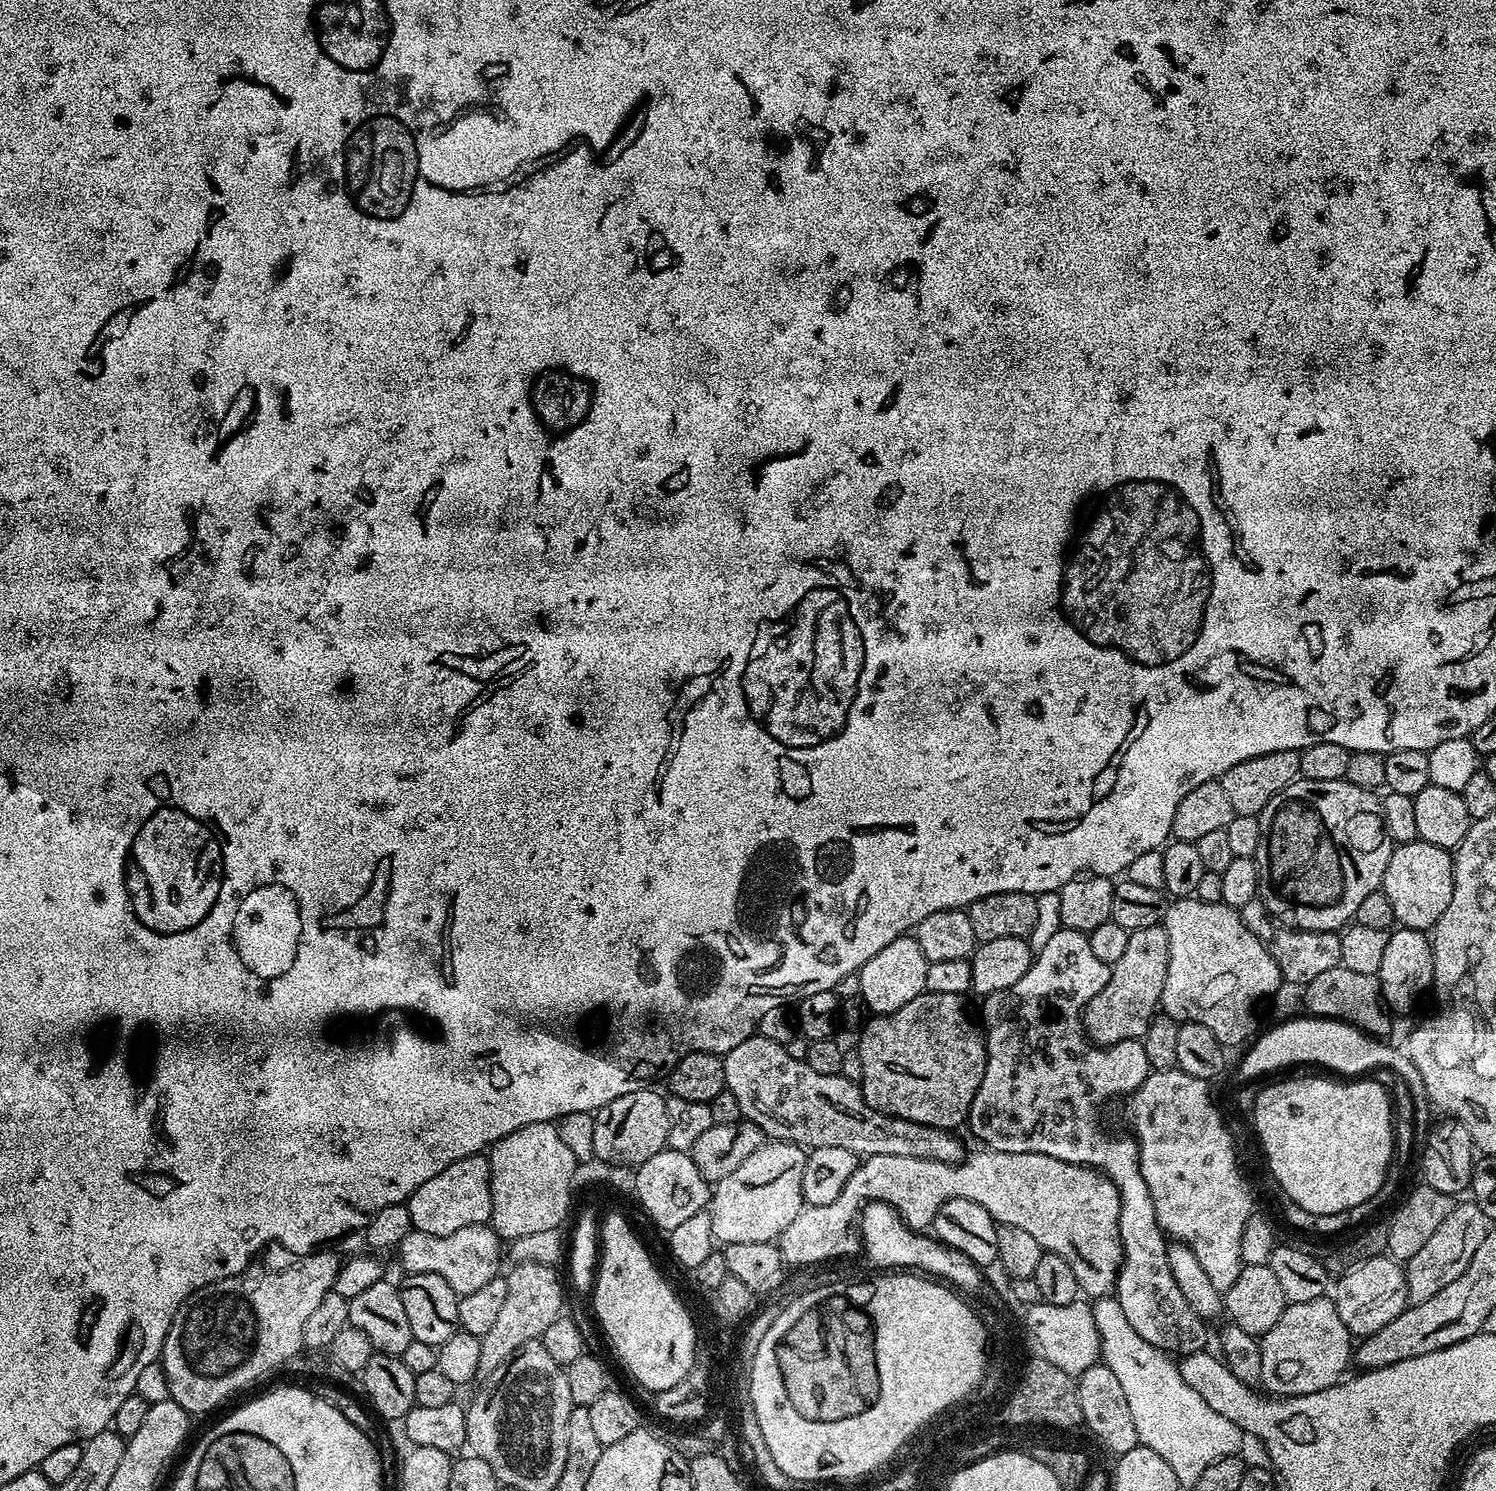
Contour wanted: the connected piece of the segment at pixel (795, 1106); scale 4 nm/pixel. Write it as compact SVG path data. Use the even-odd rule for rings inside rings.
M753 1034L746 1042L738 1042L734 1050L723 1053L726 1082L724 1086L738 1098L738 1106L742 1106L742 1117L754 1122L765 1134L774 1140L789 1140L811 1150L818 1146L846 1146L846 1150L854 1150L856 1155L877 1156L878 1154L906 1154L914 1158L930 1158L947 1164L958 1164L966 1155L966 1147L956 1137L955 1131L947 1128L935 1128L918 1122L910 1122L906 1118L887 1116L871 1108L866 1102L864 1093L860 1091L855 1079L818 1074L818 1070L810 1070L807 1060L792 1058L785 1045L770 1042L770 1038Z

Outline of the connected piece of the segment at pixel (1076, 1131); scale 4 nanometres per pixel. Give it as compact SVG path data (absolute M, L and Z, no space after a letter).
M1061 927L1042 952L1033 955L1030 970L1026 970L1026 974L1022 974L1010 990L998 990L998 994L983 997L982 1031L988 1045L988 1061L982 1086L978 1086L978 1094L974 1094L966 1124L984 1143L981 1145L991 1151L1050 1154L1050 1158L1085 1164L1087 1168L1095 1168L1111 1177L1120 1187L1120 1241L1124 1246L1124 1261L1120 1263L1114 1299L1122 1306L1126 1322L1130 1322L1130 1326L1134 1326L1135 1332L1146 1338L1150 1346L1183 1358L1209 1347L1209 1325L1201 1316L1194 1314L1194 1310L1190 1310L1190 1302L1186 1302L1182 1290L1178 1290L1178 1282L1174 1282L1174 1274L1170 1274L1169 1241L1160 1227L1158 1214L1154 1214L1146 1178L1142 1178L1139 1146L1131 1135L1115 1136L1112 1132L1104 1132L1100 1125L1099 1104L1106 1103L1111 1096L1131 1096L1138 1086L1142 1086L1142 1082L1146 1082L1150 1071L1143 1039L1097 1046L1084 1033L1084 1008L1090 998L1106 986L1111 976L1111 967L1090 951L1085 933Z

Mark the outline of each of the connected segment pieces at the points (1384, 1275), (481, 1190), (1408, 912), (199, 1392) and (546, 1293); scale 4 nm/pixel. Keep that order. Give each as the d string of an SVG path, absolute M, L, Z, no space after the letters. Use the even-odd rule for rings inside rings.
M1383 1254L1367 1257L1356 1263L1335 1281L1330 1295L1338 1306L1338 1314L1342 1317L1342 1322L1346 1322L1353 1337L1363 1338L1374 1334L1374 1330L1382 1330L1386 1322L1398 1318L1398 1314L1402 1314L1402 1310L1408 1307L1410 1303L1408 1283L1404 1273L1405 1269L1397 1261Z
M477 1154L450 1162L442 1174L434 1174L434 1178L422 1182L406 1203L413 1229L417 1232L445 1236L454 1234L454 1230L466 1230L466 1226L488 1224L492 1219L492 1191L487 1155Z
M1419 838L1393 847L1382 890L1386 898L1390 898L1390 906L1394 906L1394 914L1403 927L1430 930L1438 918L1446 914L1446 906L1450 906L1450 898L1454 894L1453 859L1449 849L1439 848Z
M269 1244L238 1274L215 1280L183 1300L170 1322L164 1348L158 1357L166 1374L169 1397L189 1414L212 1412L247 1384L262 1379L276 1367L279 1369L292 1355L300 1354L304 1348L306 1321L322 1298L332 1291L334 1278L338 1278L341 1257L328 1251L332 1250L301 1254L282 1244Z
M522 1262L511 1269L512 1273L506 1276L506 1302L502 1305L502 1311L498 1314L494 1326L486 1330L486 1334L480 1337L482 1354L478 1358L478 1370L476 1371L476 1380L482 1382L518 1346L526 1346L526 1342L539 1340L540 1335L562 1315L560 1308L564 1304L564 1288L560 1285L560 1276L556 1273L555 1267L539 1264L538 1262Z

